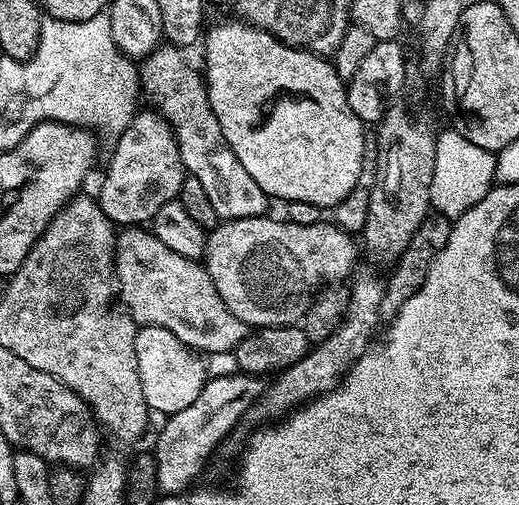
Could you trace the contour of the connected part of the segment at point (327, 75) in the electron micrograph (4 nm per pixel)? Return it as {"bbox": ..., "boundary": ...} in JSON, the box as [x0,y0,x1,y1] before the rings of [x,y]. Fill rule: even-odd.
{"bbox":[204,21,367,208],"boundary":[[[245,21],[226,22],[205,31],[206,70],[204,81],[212,112],[220,120],[224,140],[236,160],[244,164],[248,176],[264,188],[267,196],[274,194],[283,203],[307,202],[333,208],[360,180],[366,146],[367,127],[348,104],[347,83],[337,74],[333,61],[311,50],[285,46],[280,39]]]}

